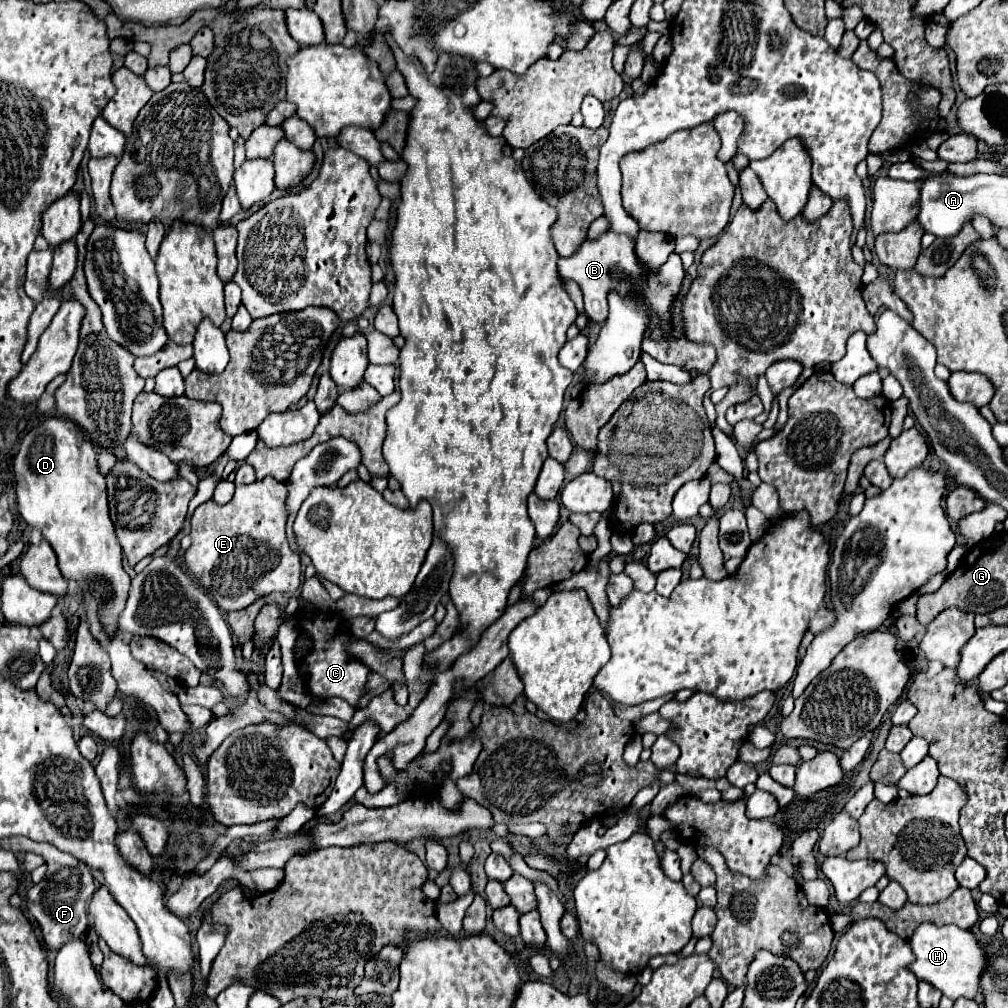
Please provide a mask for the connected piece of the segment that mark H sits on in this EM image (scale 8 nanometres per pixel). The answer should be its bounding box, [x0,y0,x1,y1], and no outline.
[907,923,1001,1001]

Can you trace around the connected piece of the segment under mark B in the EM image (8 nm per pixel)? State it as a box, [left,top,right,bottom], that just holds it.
[559,231,645,323]

